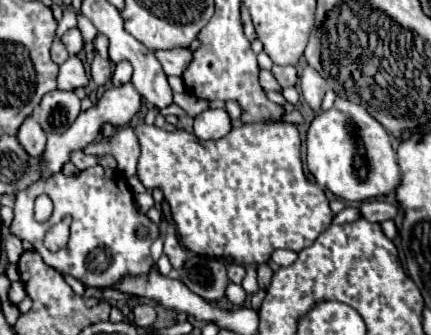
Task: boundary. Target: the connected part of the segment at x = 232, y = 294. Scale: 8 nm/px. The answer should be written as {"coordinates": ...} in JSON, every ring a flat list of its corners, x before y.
{"coordinates":[[230,284,230,286,226,288,226,298,228,298,232,304,244,304,246,292,244,292,244,288,242,288,240,284]]}

